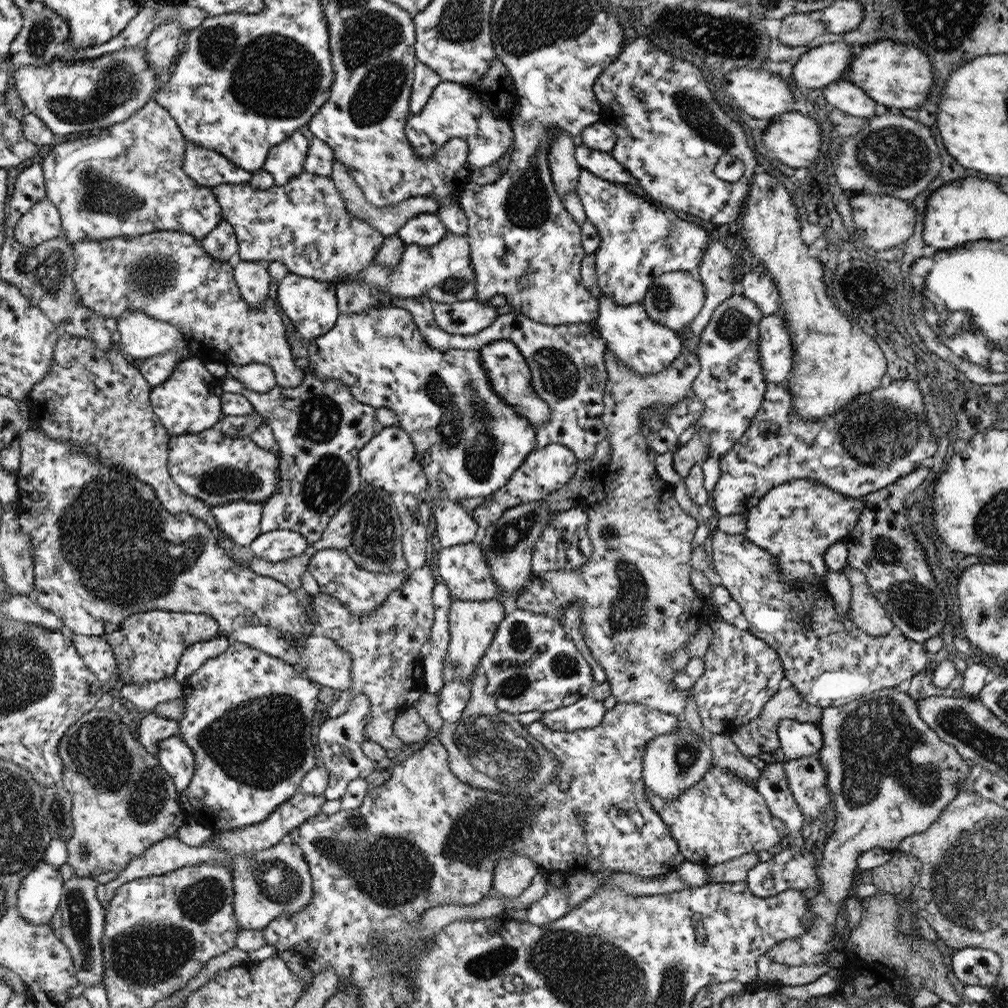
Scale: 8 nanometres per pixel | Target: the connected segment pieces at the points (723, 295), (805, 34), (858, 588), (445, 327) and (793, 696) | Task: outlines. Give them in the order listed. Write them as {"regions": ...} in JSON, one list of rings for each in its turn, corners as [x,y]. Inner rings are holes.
{"regions":[[[[710,238],[697,268],[697,275],[705,286],[705,301],[701,311],[689,325],[687,340],[682,339],[682,349],[697,350],[700,334],[711,319],[716,307],[736,294],[736,284],[733,282],[733,272],[731,272],[734,264],[732,256],[724,245]]],[[[822,11],[804,14],[790,14],[781,20],[779,41],[786,46],[805,46],[812,40],[821,38],[825,32],[825,22],[820,18]]],[[[846,566],[842,573],[846,574],[851,584],[850,620],[873,637],[887,635],[895,624],[872,592],[866,575],[850,566]]],[[[476,298],[452,304],[434,303],[433,314],[435,324],[443,331],[462,336],[483,332],[499,316],[495,307],[485,305]]],[[[791,685],[787,688],[780,688],[766,702],[762,712],[750,722],[737,727],[730,733],[734,744],[741,753],[747,757],[760,755],[760,752],[772,752],[780,747],[780,741],[777,733],[777,726],[780,720],[789,718],[798,722],[808,722],[810,724],[818,724],[823,713],[822,707],[816,707],[809,704],[800,693]]]]}

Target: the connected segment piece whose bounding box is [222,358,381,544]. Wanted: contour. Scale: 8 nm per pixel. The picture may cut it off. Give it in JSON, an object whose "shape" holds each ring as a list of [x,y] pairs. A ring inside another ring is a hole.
{"shape":[[[308,358],[303,360],[303,381],[295,387],[276,384],[265,393],[247,389],[244,383],[229,374],[222,378],[225,393],[243,394],[254,404],[264,422],[274,432],[280,452],[280,492],[264,503],[262,532],[276,529],[293,530],[304,535],[311,544],[319,541],[327,530],[331,518],[360,491],[363,486],[359,473],[359,454],[381,428],[376,422],[376,408],[365,405],[353,397],[349,386],[340,379],[322,380],[310,367]]]}

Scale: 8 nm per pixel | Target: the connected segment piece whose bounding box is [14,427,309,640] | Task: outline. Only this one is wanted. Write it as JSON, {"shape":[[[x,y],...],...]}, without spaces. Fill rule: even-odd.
{"shape":[[[29,428],[20,440],[22,458],[20,458],[20,468],[17,470],[18,499],[15,502],[14,512],[19,515],[19,521],[23,530],[29,534],[31,543],[35,546],[32,558],[35,562],[35,589],[30,596],[39,603],[41,607],[52,611],[63,622],[64,631],[72,635],[102,636],[114,633],[122,628],[122,624],[128,617],[136,613],[148,612],[151,610],[163,610],[172,612],[192,612],[194,614],[208,614],[219,623],[218,636],[230,639],[235,630],[240,630],[245,626],[261,624],[275,628],[283,634],[285,640],[293,638],[307,638],[309,634],[305,631],[307,626],[307,607],[299,601],[300,594],[292,591],[286,583],[279,579],[257,575],[249,566],[238,565],[232,556],[226,553],[222,546],[219,546],[217,530],[212,530],[206,522],[198,520],[191,514],[180,512],[170,514],[159,500],[159,496],[152,487],[146,483],[138,481],[131,474],[123,472],[118,467],[106,467],[96,455],[88,455],[84,450],[68,444],[68,442],[54,441],[44,435],[40,428]]]}

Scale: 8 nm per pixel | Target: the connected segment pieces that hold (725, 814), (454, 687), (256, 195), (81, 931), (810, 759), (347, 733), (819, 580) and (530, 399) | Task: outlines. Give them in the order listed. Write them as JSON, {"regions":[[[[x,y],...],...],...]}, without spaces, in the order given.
{"regions":[[[[710,765],[704,776],[684,789],[675,799],[665,801],[645,786],[647,801],[671,830],[680,852],[688,862],[714,866],[743,854],[757,854],[778,844],[787,834],[784,822],[768,808],[755,786],[746,784],[728,769]]],[[[460,679],[445,684],[438,692],[440,714],[447,723],[453,723],[463,716],[464,709],[470,702],[471,683]]],[[[302,171],[282,186],[255,189],[250,182],[224,183],[211,187],[219,199],[223,218],[234,228],[237,254],[242,261],[281,262],[289,272],[298,276],[335,283],[345,276],[361,272],[373,262],[386,240],[383,234],[364,219],[355,217],[348,209],[336,182],[331,177]]],[[[73,875],[69,880],[64,881],[61,892],[59,908],[62,911],[61,921],[58,924],[58,937],[67,946],[74,962],[79,984],[76,987],[66,990],[66,997],[74,999],[83,994],[83,991],[90,986],[104,984],[104,930],[106,930],[105,906],[98,901],[95,893],[99,885],[96,879],[90,877],[79,877]]],[[[818,755],[788,759],[784,768],[789,789],[803,812],[804,820],[821,817],[829,798],[826,790],[827,773]]],[[[358,694],[352,698],[344,714],[333,719],[327,719],[321,725],[316,746],[319,746],[320,758],[323,758],[321,764],[329,772],[328,786],[324,794],[328,800],[342,798],[351,780],[358,777],[366,778],[378,770],[378,761],[370,760],[362,751],[362,744],[367,740],[365,728],[372,717],[368,697],[365,694]]],[[[792,480],[792,482],[784,482],[784,484],[772,488],[770,492],[764,494],[761,501],[756,503],[747,512],[747,529],[744,535],[748,540],[755,542],[760,548],[763,548],[778,562],[778,568],[783,572],[783,577],[789,584],[789,588],[803,587],[804,585],[817,586],[821,593],[825,586],[826,563],[823,557],[827,550],[833,544],[852,532],[856,526],[860,513],[864,508],[864,501],[861,498],[848,498],[836,490],[830,490],[828,486],[820,484],[820,482],[812,482],[812,480]]],[[[496,340],[479,349],[481,365],[487,374],[489,383],[494,386],[495,392],[507,402],[519,415],[532,424],[534,430],[542,428],[542,424],[548,423],[551,416],[551,408],[536,394],[531,367],[527,365],[527,359],[523,357],[518,346],[509,340]]]]}

